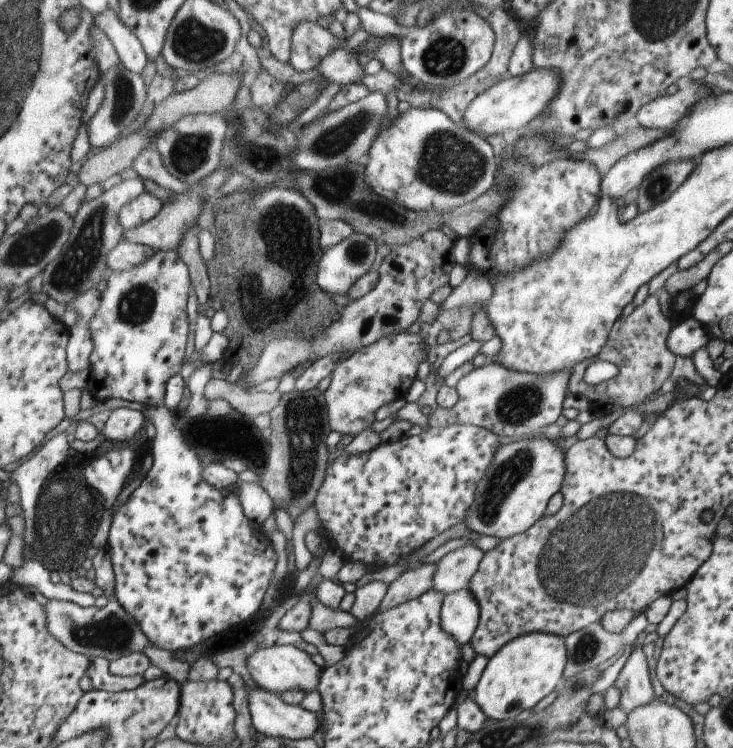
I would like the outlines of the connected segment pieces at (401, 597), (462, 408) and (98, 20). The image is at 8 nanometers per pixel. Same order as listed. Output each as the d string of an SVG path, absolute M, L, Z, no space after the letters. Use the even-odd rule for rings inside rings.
M427 563L412 566L404 571L394 582L389 584L378 611L394 608L432 589L436 567L436 563Z
M489 359L482 367L460 378L455 386L459 399L449 409L438 406L429 417L430 428L452 425L474 425L493 432L500 438L525 438L530 434L542 435L546 427L558 420L566 398L572 370L532 374L515 371L500 361Z
M108 6L93 17L93 22L110 39L121 64L130 72L141 74L146 66L147 54L138 37L122 22L119 13Z

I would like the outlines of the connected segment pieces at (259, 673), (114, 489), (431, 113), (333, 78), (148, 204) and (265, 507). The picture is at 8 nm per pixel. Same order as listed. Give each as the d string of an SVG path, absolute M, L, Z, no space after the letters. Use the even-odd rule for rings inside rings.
M274 645L258 649L247 658L246 671L260 689L277 695L294 689L306 694L316 691L322 674L322 669L312 660L311 655L294 645Z
M121 448L117 451L106 450L104 456L95 458L94 462L90 464L90 468L86 468L84 476L86 476L88 484L104 496L104 500L106 500L105 509L112 508L116 502L133 464L134 452L132 449Z
M410 107L406 112L400 113L399 116L386 124L382 124L381 129L377 132L374 140L371 142L369 149L367 150L367 161L364 165L363 177L366 180L366 184L381 197L388 198L392 202L396 202L401 207L408 209L409 211L420 212L420 210L436 210L436 212L446 213L456 207L465 205L474 199L477 199L480 195L486 192L494 191L495 178L497 176L497 170L499 168L499 160L493 151L492 145L484 138L484 136L476 131L467 129L464 124L456 124L444 111L435 108L424 107Z
M349 49L332 51L320 61L316 69L327 82L342 85L358 83L366 76L365 68Z
M140 193L134 200L125 204L119 212L119 221L126 231L139 227L152 220L163 207L163 200L154 193Z
M241 482L239 501L244 514L249 520L262 525L264 520L273 513L274 503L272 497L258 484Z

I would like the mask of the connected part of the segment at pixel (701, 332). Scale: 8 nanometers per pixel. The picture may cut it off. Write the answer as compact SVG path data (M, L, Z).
M692 317L670 329L666 344L675 356L693 356L697 350L706 347L710 339L703 324Z

